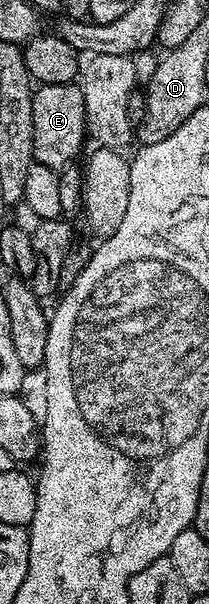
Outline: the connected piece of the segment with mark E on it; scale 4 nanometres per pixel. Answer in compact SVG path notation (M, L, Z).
M77 83L38 84L33 89L32 104L32 146L37 163L55 170L73 165L78 159L82 143L87 143L86 111L84 94Z

